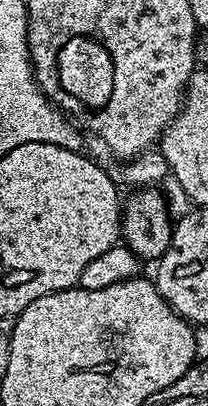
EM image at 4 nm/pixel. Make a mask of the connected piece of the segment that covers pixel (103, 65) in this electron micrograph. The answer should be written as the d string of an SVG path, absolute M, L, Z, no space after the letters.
M74 33L70 35L70 39L66 39L62 43L62 51L56 53L54 57L54 67L56 67L56 77L60 77L58 87L54 91L43 92L48 98L51 93L74 93L74 97L82 97L82 99L74 99L78 101L76 107L70 107L62 101L55 103L61 114L67 115L77 126L85 125L86 130L93 138L99 139L102 131L98 131L100 125L100 117L106 115L112 95L114 95L114 61L110 59L108 51L102 51L98 45L94 45L86 33Z

